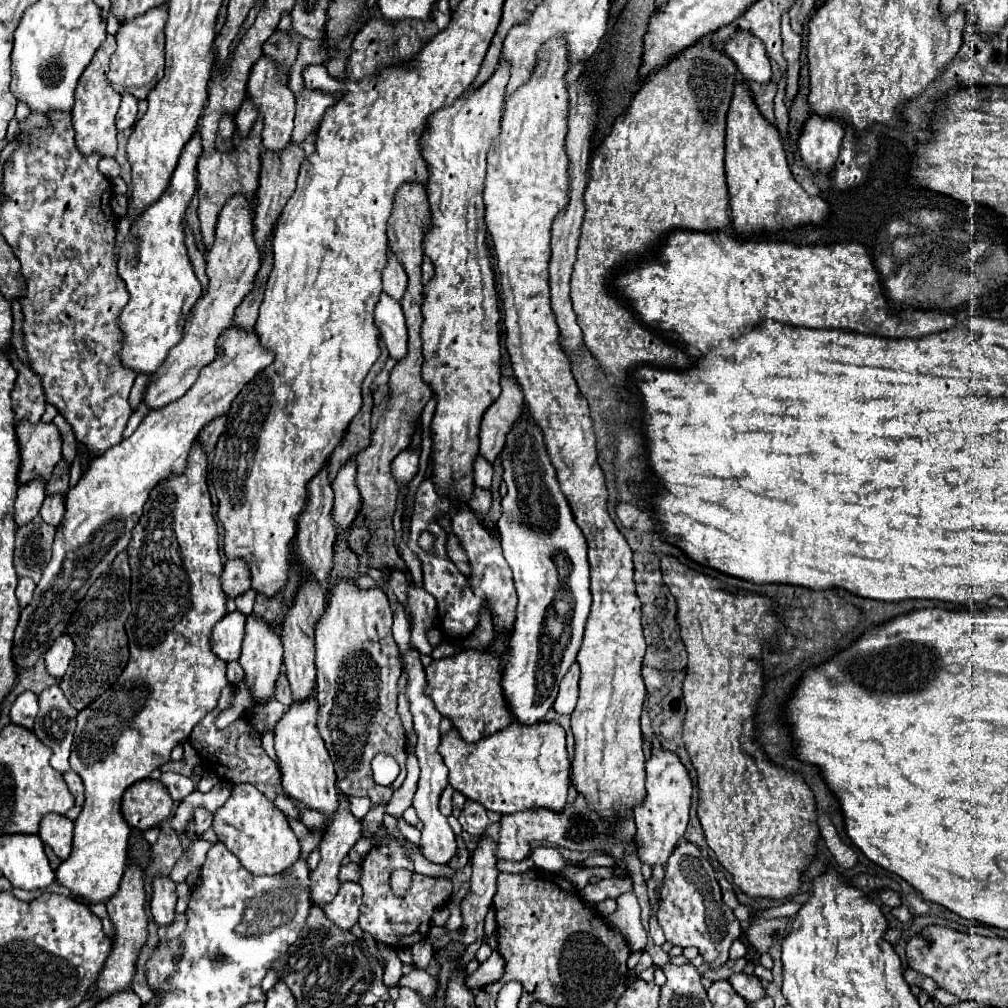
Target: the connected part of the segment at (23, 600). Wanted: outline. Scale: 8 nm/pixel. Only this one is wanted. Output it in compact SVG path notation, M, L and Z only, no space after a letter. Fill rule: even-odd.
M20 578L18 580L18 588L16 588L16 596L18 596L20 608L26 608L30 604L32 592L34 592L34 582L30 578Z

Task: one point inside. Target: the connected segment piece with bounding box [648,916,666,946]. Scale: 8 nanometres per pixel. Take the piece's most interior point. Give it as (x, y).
(656, 934)

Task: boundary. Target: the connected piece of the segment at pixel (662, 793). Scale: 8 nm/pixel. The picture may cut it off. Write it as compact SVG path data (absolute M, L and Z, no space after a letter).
M656 748L652 750L652 758L646 762L646 800L640 808L636 808L636 842L640 846L640 860L648 866L664 866L670 858L672 850L678 846L678 840L684 836L688 826L690 798L692 798L692 782L678 760L676 754Z

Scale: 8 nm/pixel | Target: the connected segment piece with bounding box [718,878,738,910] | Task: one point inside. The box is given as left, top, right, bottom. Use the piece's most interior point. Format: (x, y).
(728, 896)

